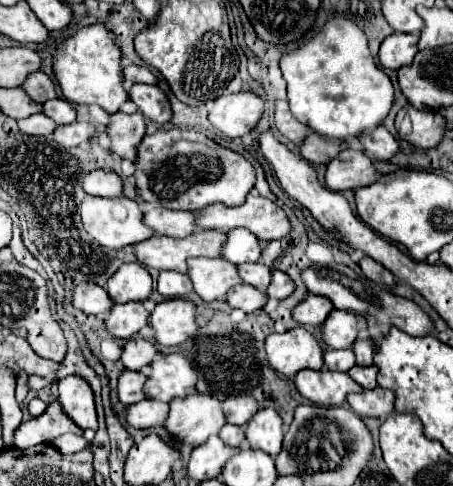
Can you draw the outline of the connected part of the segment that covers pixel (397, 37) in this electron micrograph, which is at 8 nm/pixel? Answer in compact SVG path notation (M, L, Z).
M392 33L390 37L386 37L378 53L380 65L384 69L400 69L404 65L410 65L414 55L418 53L418 39L420 37L412 33Z

